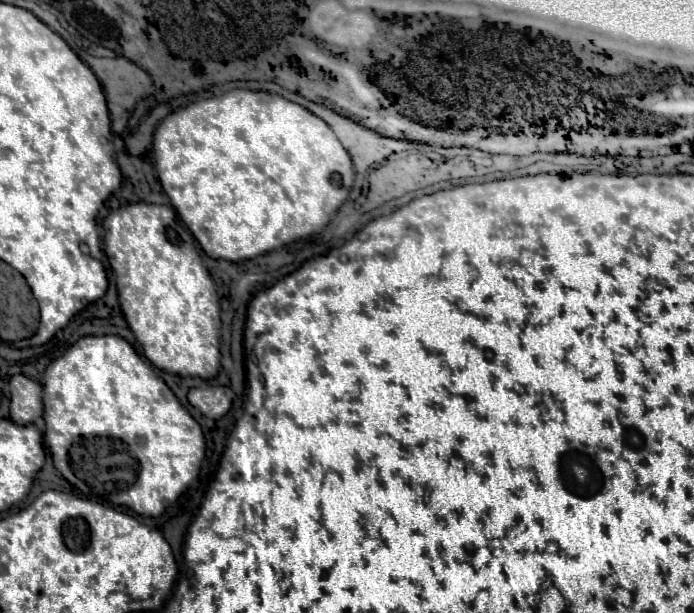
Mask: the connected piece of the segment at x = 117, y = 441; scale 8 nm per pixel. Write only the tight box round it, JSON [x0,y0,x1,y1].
[44,335,206,517]

